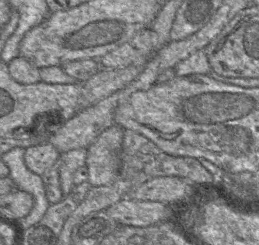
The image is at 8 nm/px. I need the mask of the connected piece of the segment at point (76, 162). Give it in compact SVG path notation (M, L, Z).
M79 148L61 153L58 160L48 169L42 179L50 204L62 201L72 190L75 171L86 165L87 149Z

